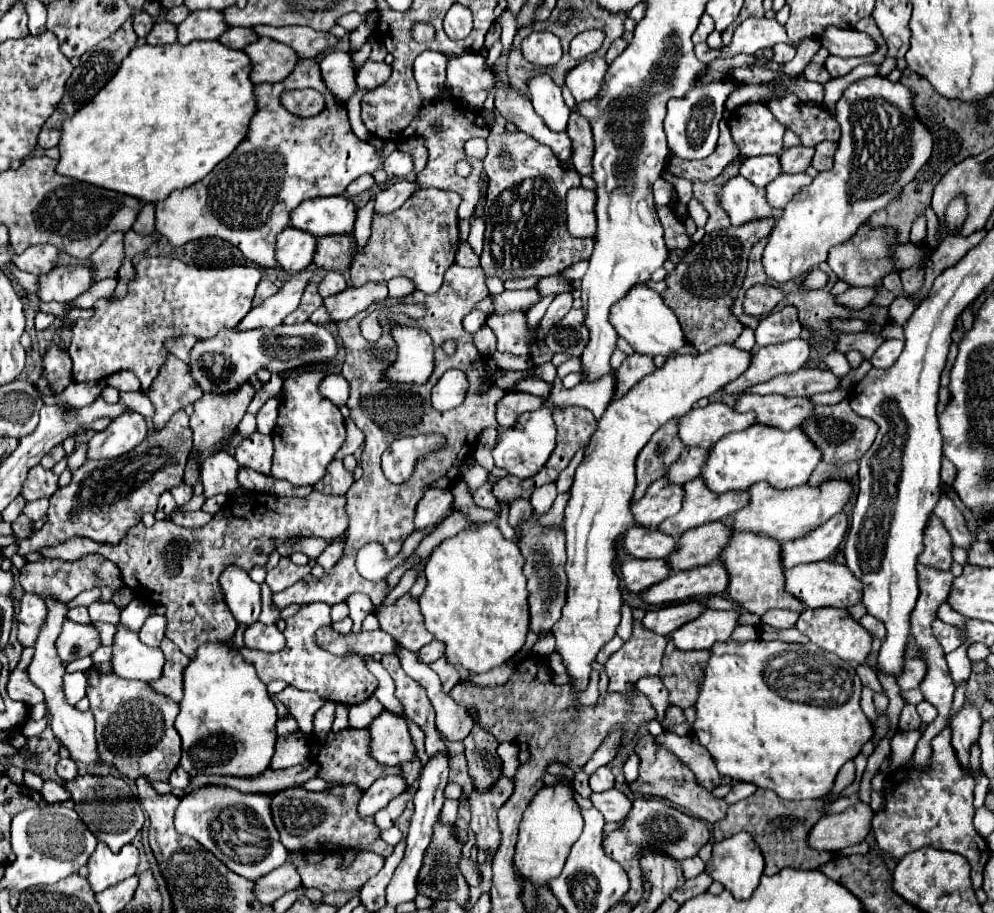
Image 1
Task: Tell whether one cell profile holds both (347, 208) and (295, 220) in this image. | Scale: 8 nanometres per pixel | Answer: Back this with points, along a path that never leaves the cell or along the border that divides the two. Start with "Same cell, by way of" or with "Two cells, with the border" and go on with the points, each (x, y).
Same cell, by way of (347, 209), (329, 204)

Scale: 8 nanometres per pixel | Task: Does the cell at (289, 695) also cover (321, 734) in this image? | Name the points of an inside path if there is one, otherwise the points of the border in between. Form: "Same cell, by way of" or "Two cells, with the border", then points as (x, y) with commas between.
Two cells, with the border (313, 734), (314, 715), (317, 712), (319, 712), (320, 707), (322, 707), (322, 705), (324, 705), (325, 702)

